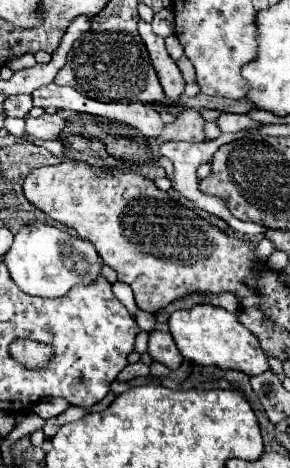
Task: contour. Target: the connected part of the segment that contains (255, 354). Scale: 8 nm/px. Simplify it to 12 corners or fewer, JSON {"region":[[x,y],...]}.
{"region":[[194,305],[172,313],[178,351],[248,377],[270,369],[236,315]]}

